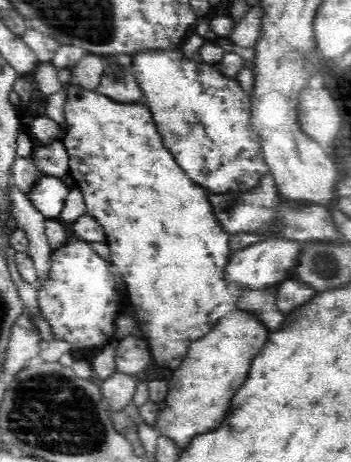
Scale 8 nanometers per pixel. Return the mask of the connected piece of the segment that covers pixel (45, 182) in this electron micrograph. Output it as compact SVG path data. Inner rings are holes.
M44 176L26 192L32 207L45 219L58 219L66 205L69 188L62 178Z

